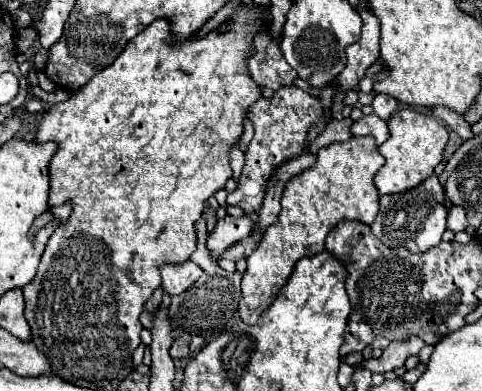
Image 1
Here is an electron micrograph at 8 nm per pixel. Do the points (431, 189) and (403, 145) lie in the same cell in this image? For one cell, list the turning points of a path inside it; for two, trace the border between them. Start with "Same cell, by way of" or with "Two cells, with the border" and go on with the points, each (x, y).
Two cells, with the border (379, 196), (405, 193), (421, 185), (421, 182), (424, 182), (434, 174)

